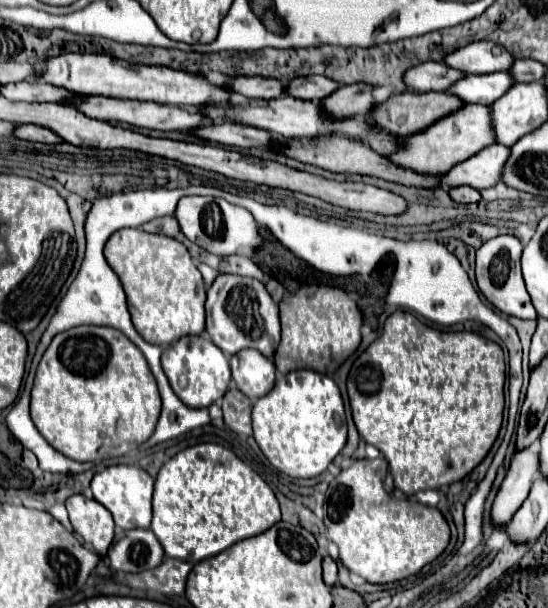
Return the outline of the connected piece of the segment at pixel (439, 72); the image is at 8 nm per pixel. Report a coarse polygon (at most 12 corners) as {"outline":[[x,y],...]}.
{"outline":[[423,63],[405,73],[417,93],[449,91],[463,71]]}

